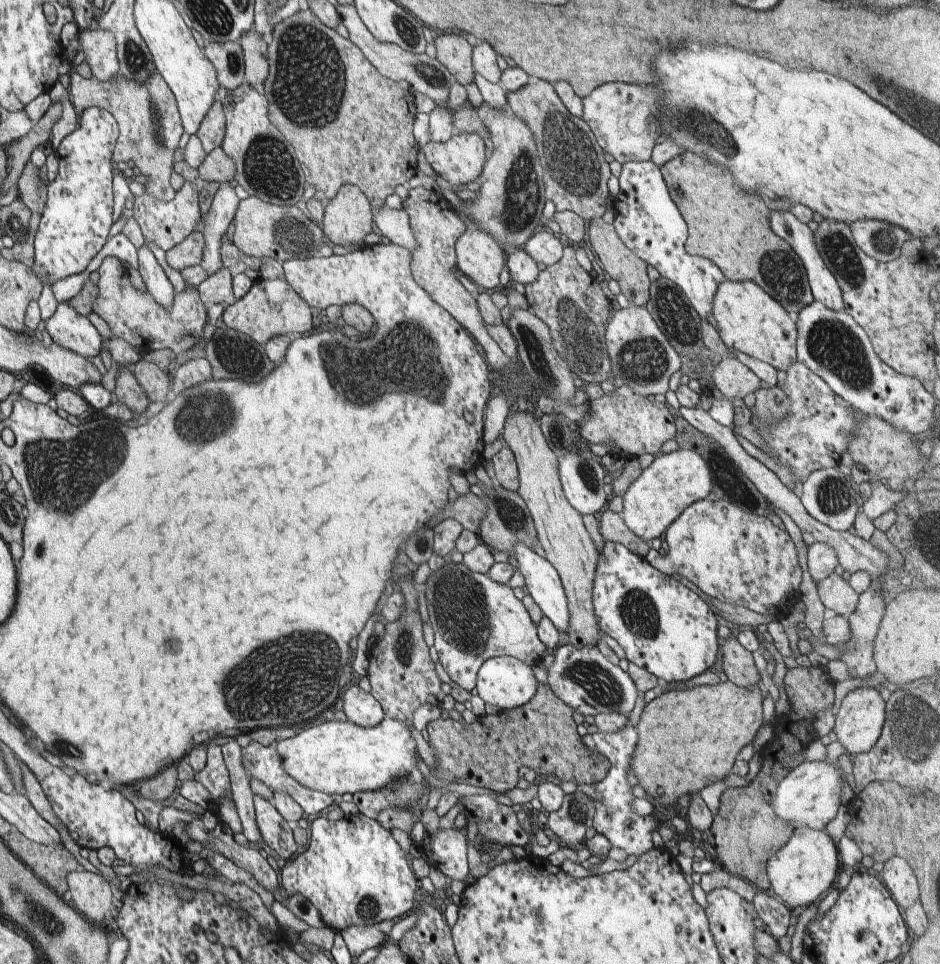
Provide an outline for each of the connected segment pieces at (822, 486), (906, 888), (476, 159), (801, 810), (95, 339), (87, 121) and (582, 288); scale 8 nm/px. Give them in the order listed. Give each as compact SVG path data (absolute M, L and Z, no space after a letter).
M838 466L812 472L802 482L799 498L806 508L806 512L812 518L836 531L849 530L855 522L855 517L861 512L861 500L857 485L850 475L842 474Z
M891 857L884 863L882 880L900 910L910 908L919 902L917 877L904 858Z
M456 132L446 142L430 141L420 150L425 152L436 175L448 180L455 189L465 187L468 182L476 181L488 160L488 149L484 146L483 138L474 133Z
M802 762L789 770L789 774L778 784L773 795L772 810L780 820L813 830L823 830L836 816L842 802L842 780L844 770L840 764L830 762Z
M68 302L57 304L54 314L37 328L46 330L53 342L86 358L100 355L102 337L87 316L80 315Z
M92 107L81 114L79 127L64 138L61 146L53 150L60 162L56 178L47 186L47 201L33 242L35 261L31 269L42 279L43 284L54 284L72 274L80 274L94 260L108 240L112 220L112 152L120 135L118 120L108 110Z
M566 245L562 258L540 271L538 278L525 286L525 297L530 310L548 325L553 345L571 370L585 384L600 384L612 379L611 360L605 341L606 325L612 313L611 304L599 281L578 263L575 250L575 245Z

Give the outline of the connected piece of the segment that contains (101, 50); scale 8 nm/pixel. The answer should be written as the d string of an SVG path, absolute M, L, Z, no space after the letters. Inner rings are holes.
M74 30L80 42L85 60L92 70L92 76L106 82L118 76L119 64L116 56L116 40L108 30Z

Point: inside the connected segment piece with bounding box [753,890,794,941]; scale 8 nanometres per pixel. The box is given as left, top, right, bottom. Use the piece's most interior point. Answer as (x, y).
(775, 914)

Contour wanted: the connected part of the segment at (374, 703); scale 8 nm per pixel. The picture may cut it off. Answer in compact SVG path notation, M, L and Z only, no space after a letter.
M349 684L344 692L344 702L342 711L348 721L362 728L372 728L378 726L385 718L380 704L371 692L365 692L360 686Z

